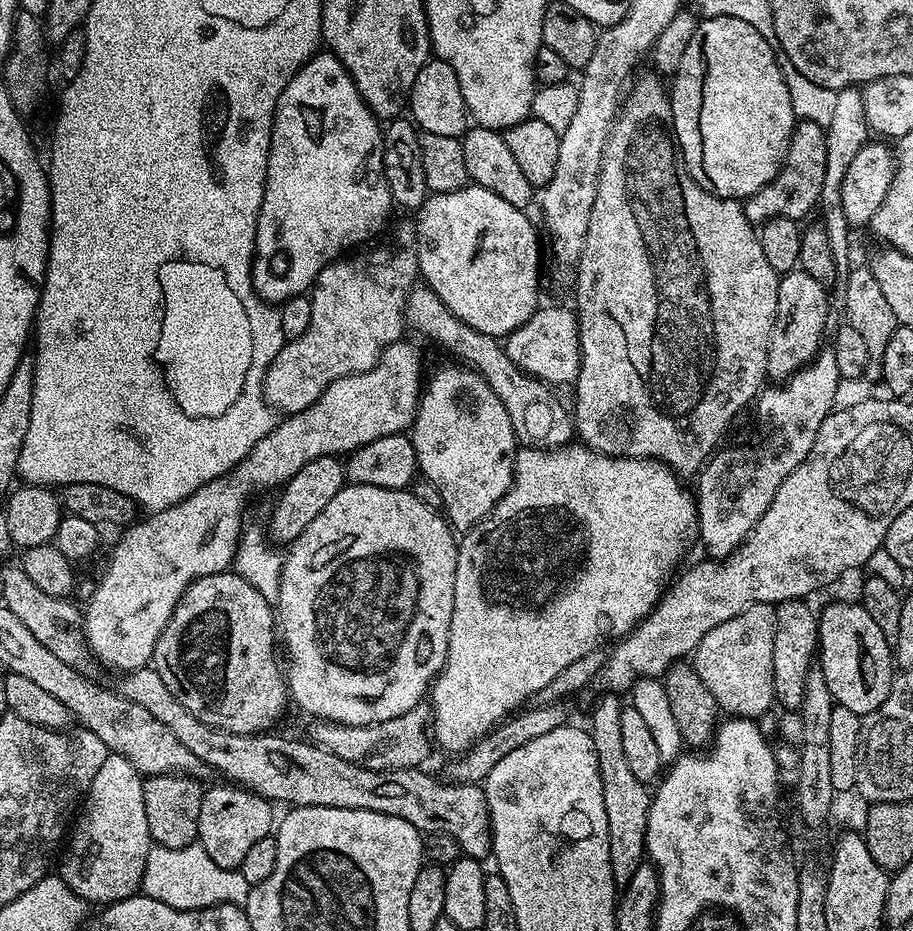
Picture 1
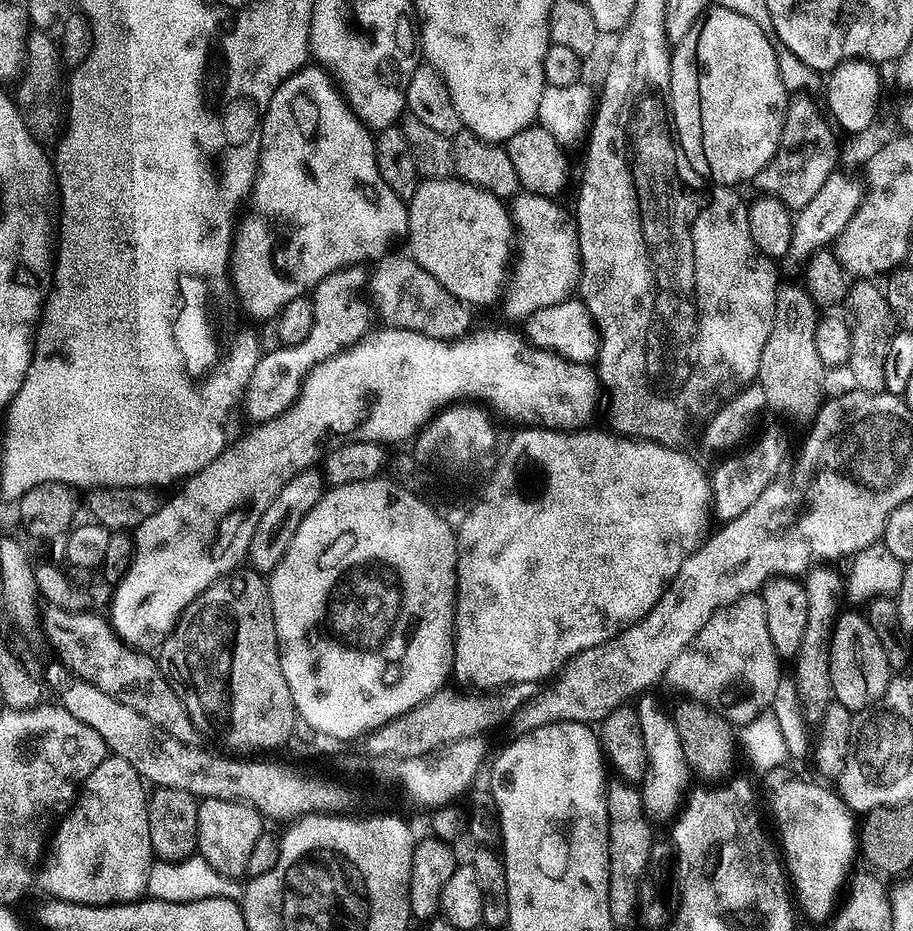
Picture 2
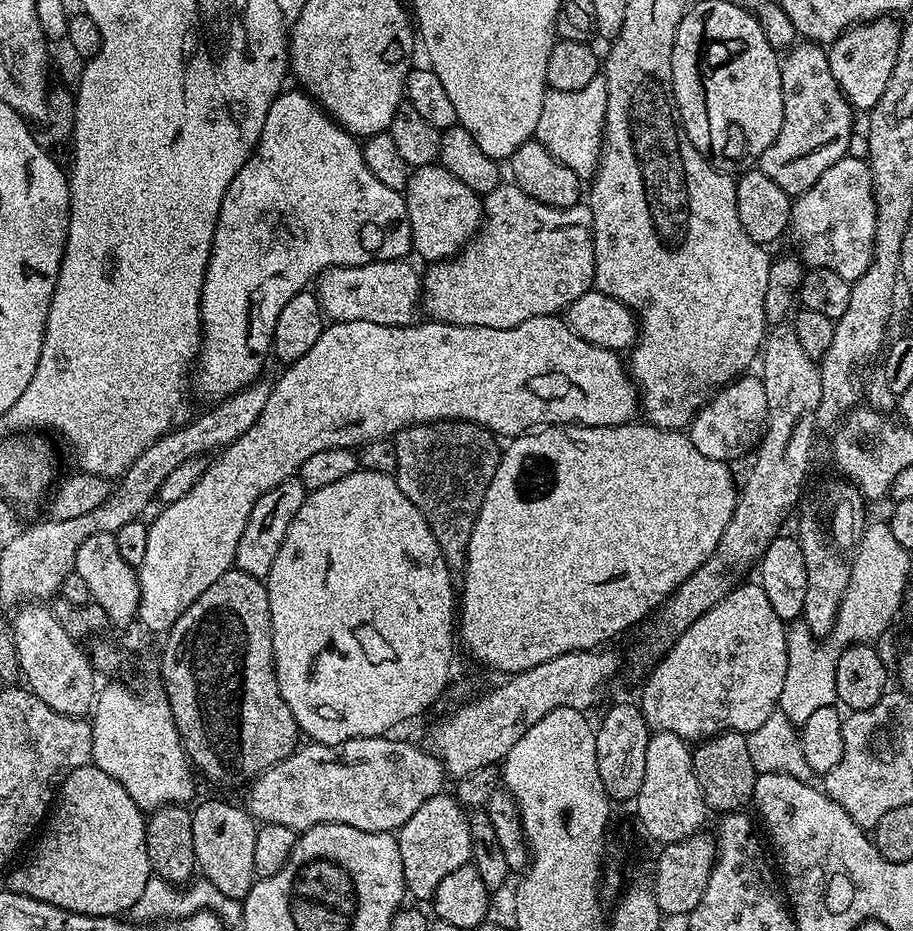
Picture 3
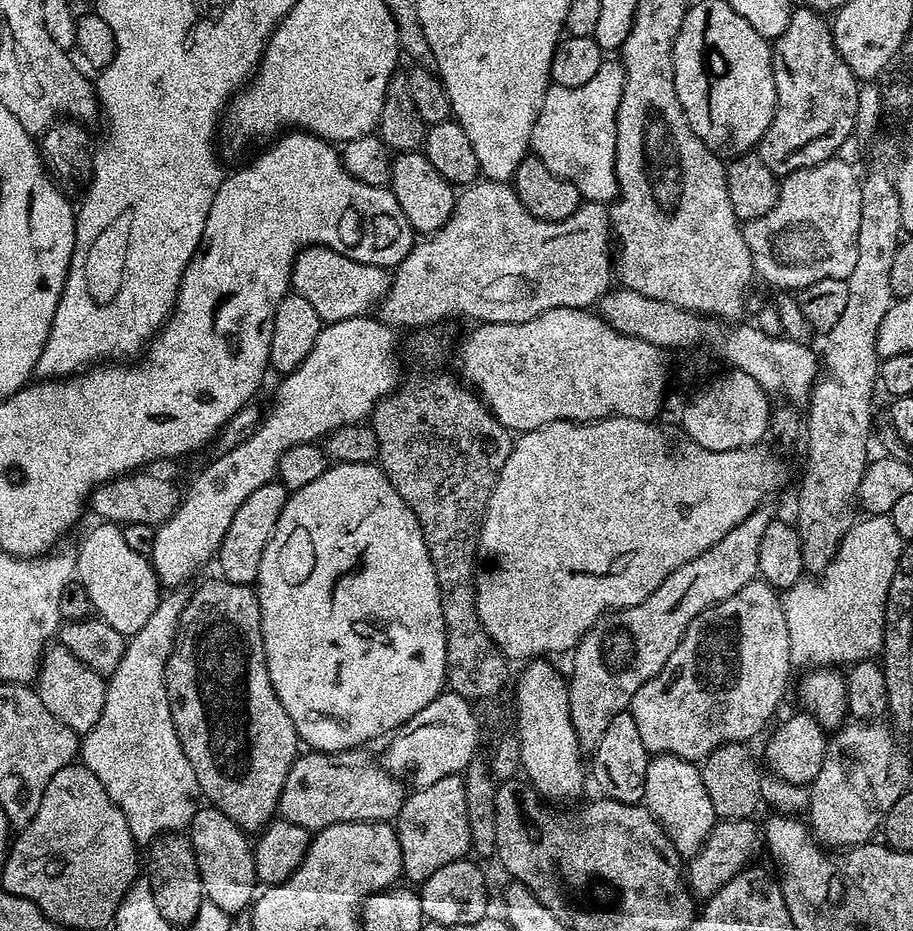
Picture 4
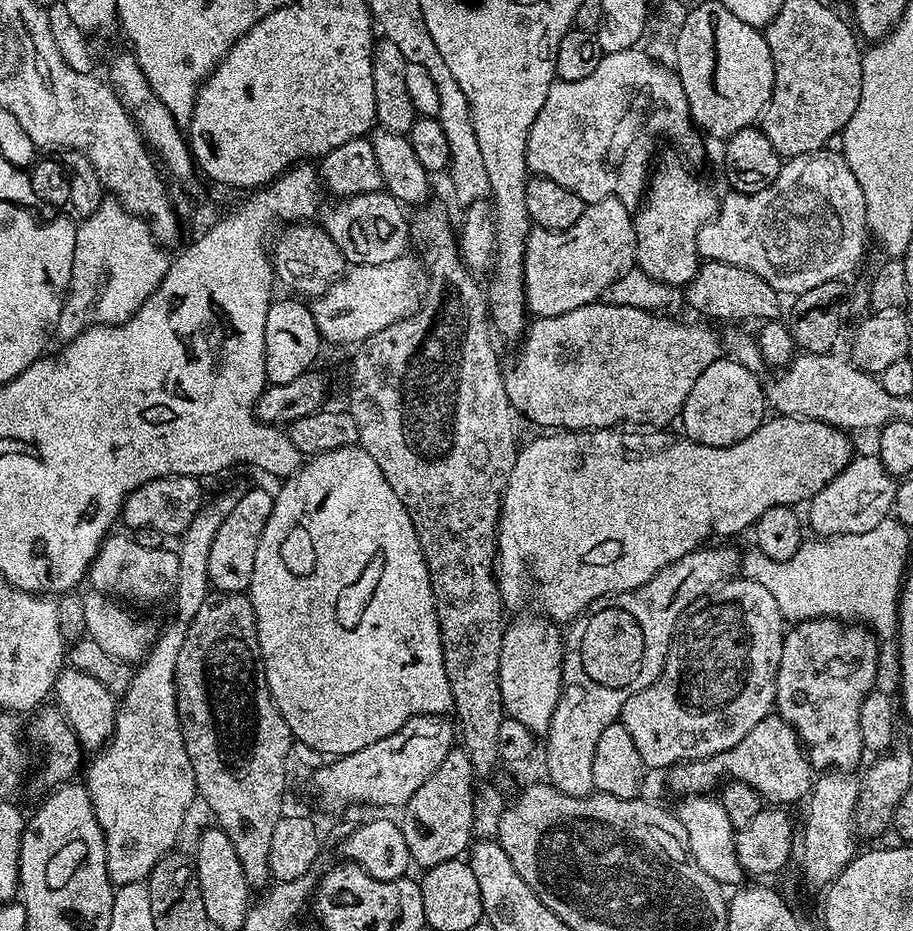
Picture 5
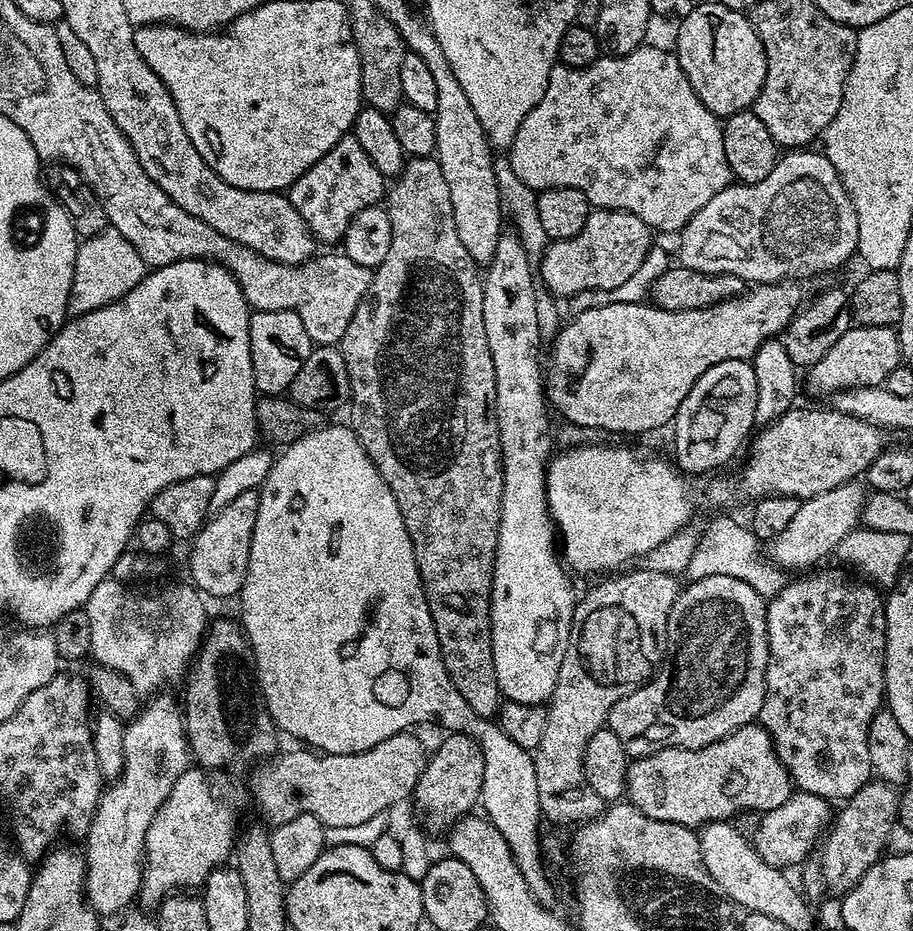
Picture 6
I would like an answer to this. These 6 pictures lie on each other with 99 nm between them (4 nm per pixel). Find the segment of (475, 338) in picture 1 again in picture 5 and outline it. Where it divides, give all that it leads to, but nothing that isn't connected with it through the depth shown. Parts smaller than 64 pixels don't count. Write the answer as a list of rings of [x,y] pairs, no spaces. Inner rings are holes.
[[[292,222],[280,232],[276,241],[270,244],[272,270],[277,281],[289,288],[289,293],[304,298],[321,296],[334,281],[346,271],[344,249],[336,245],[336,240],[326,234],[326,230],[316,222]]]

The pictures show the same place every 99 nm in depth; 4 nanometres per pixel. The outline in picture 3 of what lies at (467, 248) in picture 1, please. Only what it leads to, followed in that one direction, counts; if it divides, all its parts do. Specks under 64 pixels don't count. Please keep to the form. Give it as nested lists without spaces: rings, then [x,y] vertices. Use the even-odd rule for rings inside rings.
[[[439,163],[411,169],[403,198],[408,207],[415,255],[420,255],[427,262],[451,260],[463,252],[464,245],[480,231],[481,193],[470,190],[466,182],[458,182],[458,178],[454,178],[450,170],[441,168]]]

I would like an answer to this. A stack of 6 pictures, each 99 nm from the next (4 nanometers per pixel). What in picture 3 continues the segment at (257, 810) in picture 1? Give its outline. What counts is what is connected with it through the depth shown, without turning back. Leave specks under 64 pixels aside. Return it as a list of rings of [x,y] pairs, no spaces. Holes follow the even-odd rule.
[[[224,800],[202,801],[191,809],[192,829],[199,875],[214,882],[226,898],[243,901],[258,879],[254,870],[254,838],[258,824],[247,808],[236,804],[227,804]]]

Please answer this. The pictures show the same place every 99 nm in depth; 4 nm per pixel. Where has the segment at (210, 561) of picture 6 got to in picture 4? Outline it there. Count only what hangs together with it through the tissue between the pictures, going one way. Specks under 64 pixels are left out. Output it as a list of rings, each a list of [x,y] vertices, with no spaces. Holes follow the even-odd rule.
[[[273,482],[266,486],[258,486],[242,506],[238,506],[230,530],[226,530],[226,538],[222,538],[222,546],[216,553],[215,563],[220,563],[219,575],[235,584],[255,585],[258,578],[258,566],[262,566],[262,552],[266,550],[266,542],[274,534],[274,526],[278,522],[278,514],[286,506],[290,492],[283,484]]]

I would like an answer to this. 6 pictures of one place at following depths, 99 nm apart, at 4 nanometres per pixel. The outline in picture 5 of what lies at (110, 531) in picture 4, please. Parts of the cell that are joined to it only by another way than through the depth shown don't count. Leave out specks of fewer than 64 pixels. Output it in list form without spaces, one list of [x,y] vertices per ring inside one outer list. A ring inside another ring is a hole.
[[[109,534],[102,542],[94,562],[88,568],[87,583],[104,596],[129,605],[156,604],[173,595],[178,582],[178,558],[171,547],[138,546],[131,535]],[[92,583],[92,584],[91,584]],[[129,600],[129,601],[128,601]]]

